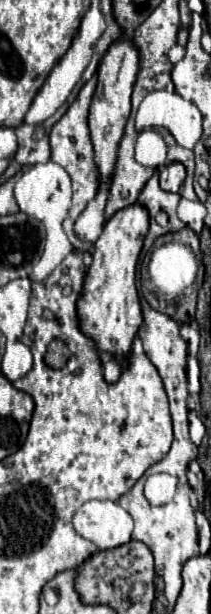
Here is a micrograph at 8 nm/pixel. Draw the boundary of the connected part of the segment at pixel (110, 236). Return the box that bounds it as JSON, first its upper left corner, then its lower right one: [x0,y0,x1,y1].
[79,203,149,363]

